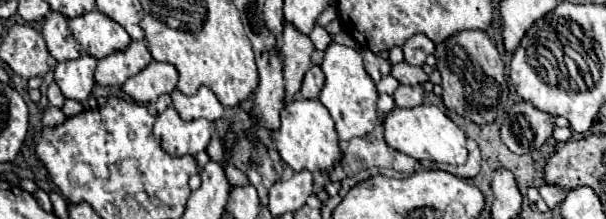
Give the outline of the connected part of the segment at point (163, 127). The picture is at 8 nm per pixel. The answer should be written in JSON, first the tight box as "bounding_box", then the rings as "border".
{"bounding_box":[153,108,211,156],"border":[[[167,108],[165,112],[157,114],[155,126],[153,126],[155,140],[159,146],[171,154],[171,156],[195,156],[197,152],[205,150],[211,140],[211,122],[205,118],[185,122],[179,118],[175,108]]]}

